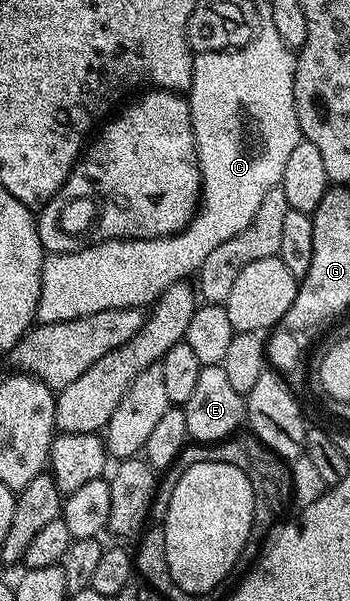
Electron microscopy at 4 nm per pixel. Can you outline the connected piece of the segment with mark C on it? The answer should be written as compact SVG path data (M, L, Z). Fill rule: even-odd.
M269 24L263 25L246 46L194 54L188 101L202 177L202 193L194 219L179 234L165 238L112 238L83 245L71 254L47 253L42 260L42 287L36 315L39 323L76 320L108 308L149 307L157 303L169 286L197 275L200 264L219 244L240 236L252 224L252 216L256 216L265 194L280 185L292 148L304 141L294 103L295 61L295 51L284 44L276 28Z

